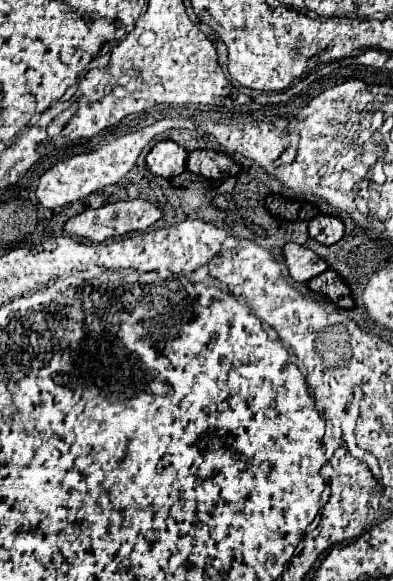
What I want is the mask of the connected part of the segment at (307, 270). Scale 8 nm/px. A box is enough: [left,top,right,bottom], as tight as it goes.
[283,243,329,281]

